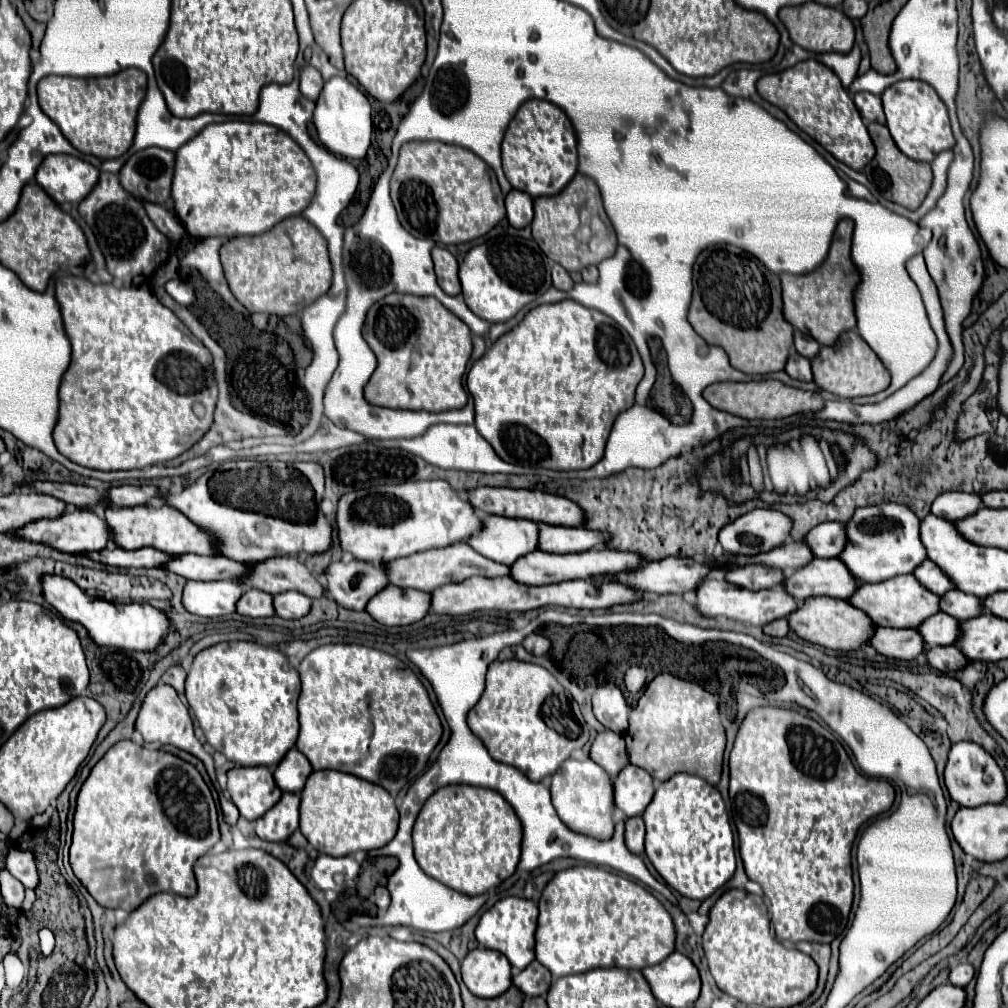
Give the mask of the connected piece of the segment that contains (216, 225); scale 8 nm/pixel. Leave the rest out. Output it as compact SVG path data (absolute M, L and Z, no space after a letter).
M221 122L205 126L193 140L177 150L173 176L175 212L185 230L195 238L263 234L281 220L303 214L315 194L315 170L301 146L283 130L261 122Z

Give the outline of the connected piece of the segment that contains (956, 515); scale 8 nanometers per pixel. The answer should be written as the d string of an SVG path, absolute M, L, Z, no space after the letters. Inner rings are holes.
M945 492L935 498L931 512L935 516L947 518L951 522L963 520L975 514L983 506L979 494L965 494L965 492Z

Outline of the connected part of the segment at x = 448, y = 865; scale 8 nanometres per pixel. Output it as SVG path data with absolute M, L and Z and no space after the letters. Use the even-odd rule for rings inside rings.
M465 784L439 788L425 802L413 826L417 864L431 878L469 896L485 894L515 872L521 838L521 820L499 792Z

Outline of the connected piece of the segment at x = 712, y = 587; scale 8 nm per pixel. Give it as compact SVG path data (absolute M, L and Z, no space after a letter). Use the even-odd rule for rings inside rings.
M705 578L703 584L697 588L697 608L701 610L703 616L715 618L715 616L725 616L737 622L745 622L745 624L753 624L753 626L765 626L777 618L787 618L789 614L793 614L793 610L797 608L797 600L781 586L777 588L765 588L765 590L745 590L739 586L733 586L727 580L713 580L713 578Z

